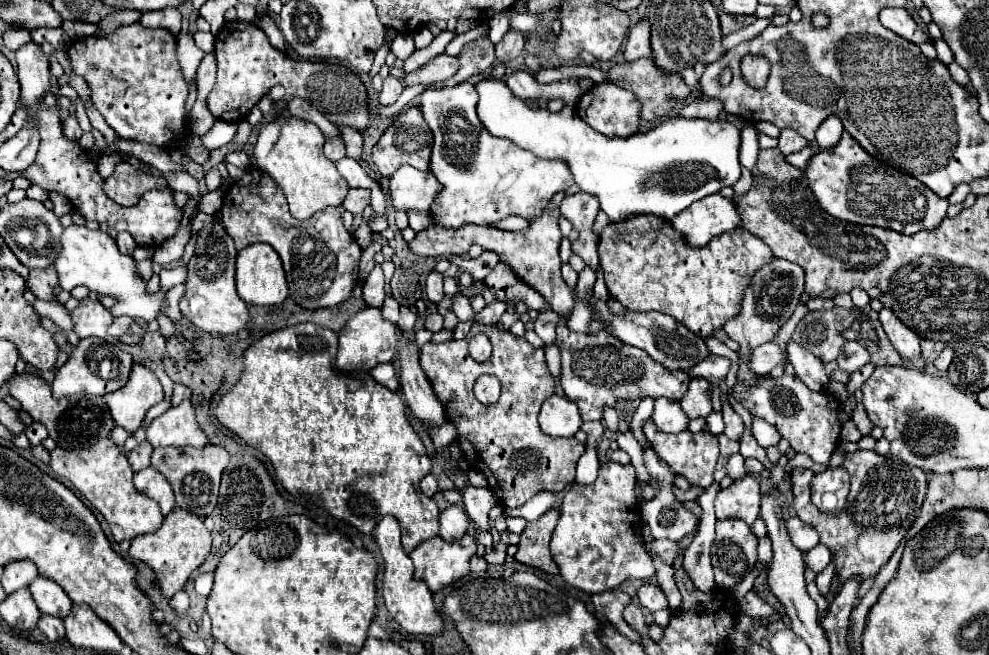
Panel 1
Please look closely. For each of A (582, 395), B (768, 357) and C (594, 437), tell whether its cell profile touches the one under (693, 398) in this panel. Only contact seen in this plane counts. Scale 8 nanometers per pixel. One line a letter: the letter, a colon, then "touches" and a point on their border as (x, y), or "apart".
A: touches (687, 389)
B: apart
C: apart

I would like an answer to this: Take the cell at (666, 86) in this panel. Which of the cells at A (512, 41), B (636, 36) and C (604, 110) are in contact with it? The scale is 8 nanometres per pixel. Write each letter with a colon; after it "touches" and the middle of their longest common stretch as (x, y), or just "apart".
A: apart
B: touches (635, 59)
C: touches (629, 91)

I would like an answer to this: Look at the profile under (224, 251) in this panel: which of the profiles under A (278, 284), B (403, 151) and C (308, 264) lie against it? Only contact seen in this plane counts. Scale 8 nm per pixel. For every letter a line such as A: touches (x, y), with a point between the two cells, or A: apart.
A: touches (235, 281)
B: apart
C: touches (227, 231)

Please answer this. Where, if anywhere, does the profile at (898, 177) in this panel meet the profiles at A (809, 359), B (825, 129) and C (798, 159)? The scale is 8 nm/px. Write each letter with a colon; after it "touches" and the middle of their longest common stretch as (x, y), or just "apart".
A: apart
B: touches (834, 145)
C: touches (808, 159)

